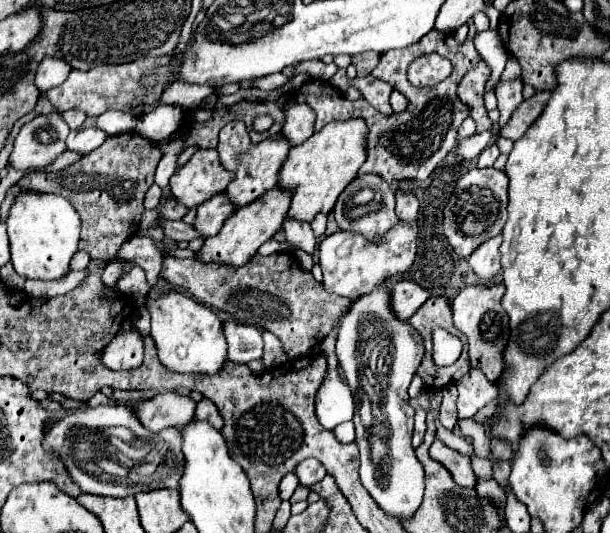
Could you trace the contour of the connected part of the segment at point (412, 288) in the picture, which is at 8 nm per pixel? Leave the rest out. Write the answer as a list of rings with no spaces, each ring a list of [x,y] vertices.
[[[411,279],[397,281],[391,291],[391,307],[399,319],[409,319],[427,299],[429,291]]]

